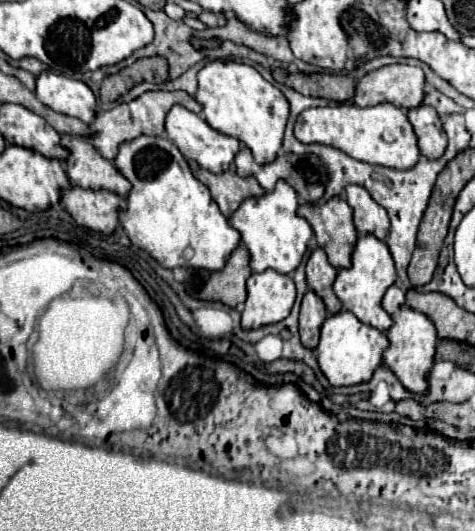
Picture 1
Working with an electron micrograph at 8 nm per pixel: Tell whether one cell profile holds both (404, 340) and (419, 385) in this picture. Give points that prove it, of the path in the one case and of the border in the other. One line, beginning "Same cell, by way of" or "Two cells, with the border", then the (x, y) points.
Same cell, by way of (416, 361)

